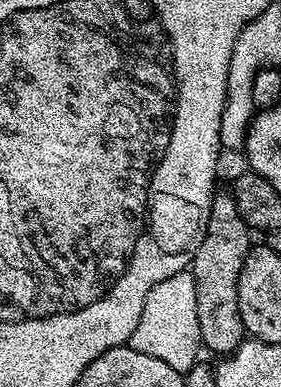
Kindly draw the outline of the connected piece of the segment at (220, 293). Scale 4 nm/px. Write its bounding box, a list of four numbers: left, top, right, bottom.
[191,194,251,355]

